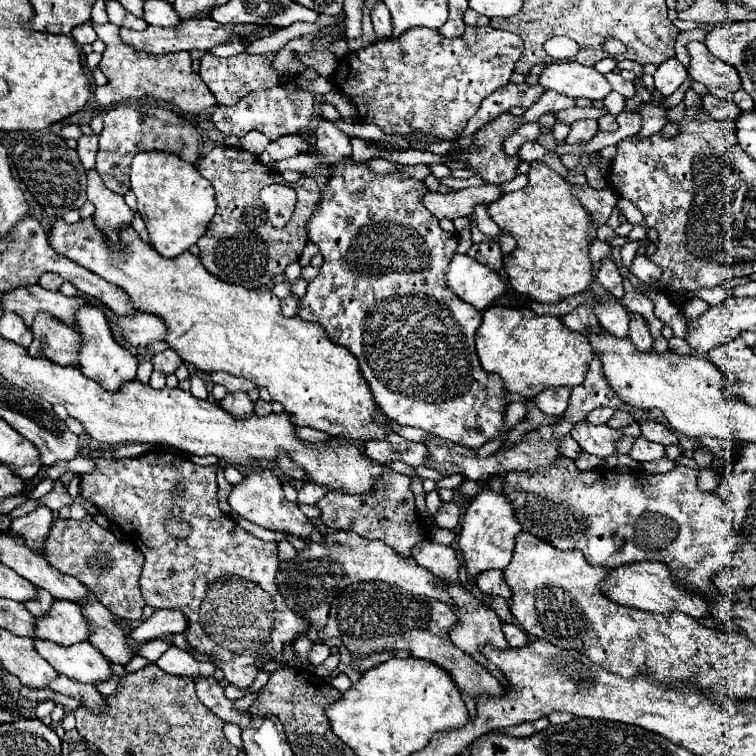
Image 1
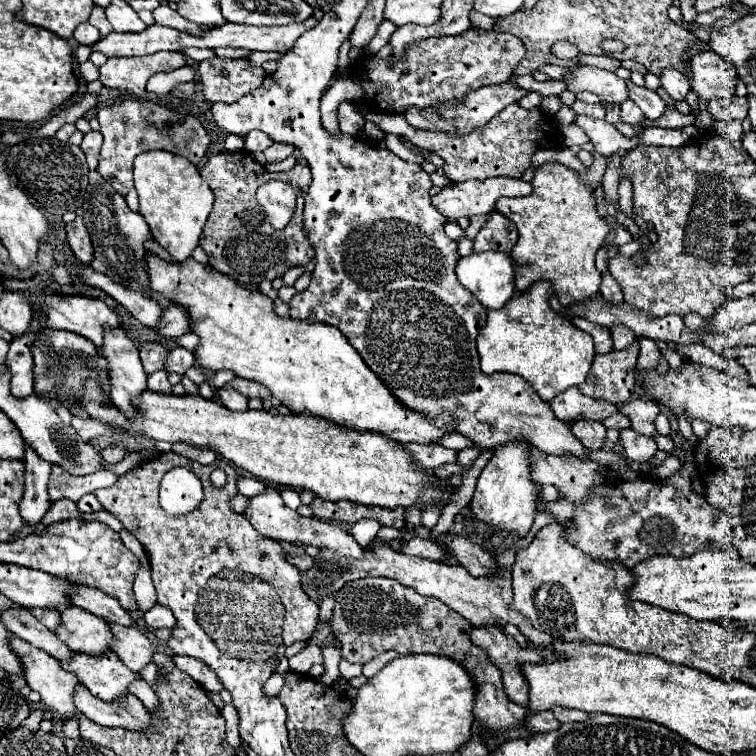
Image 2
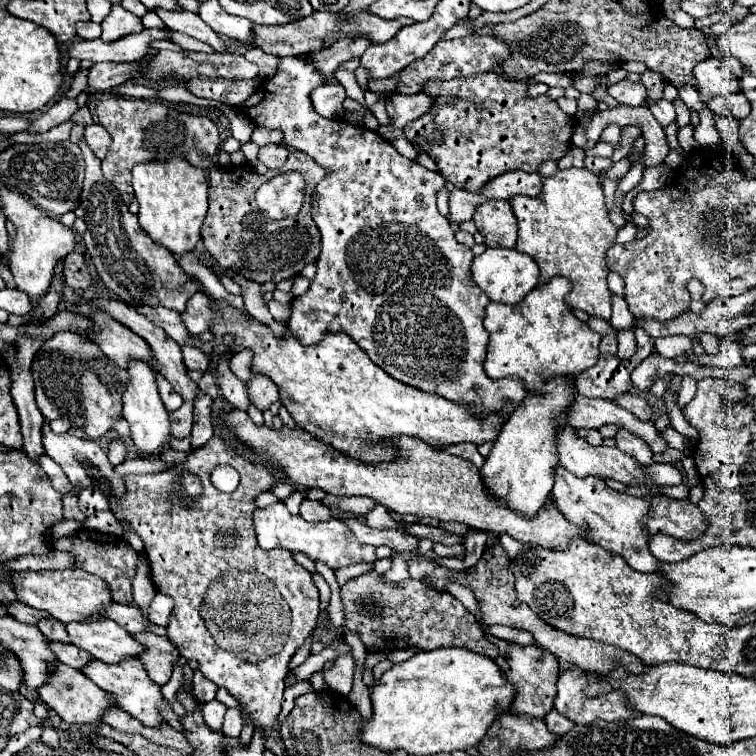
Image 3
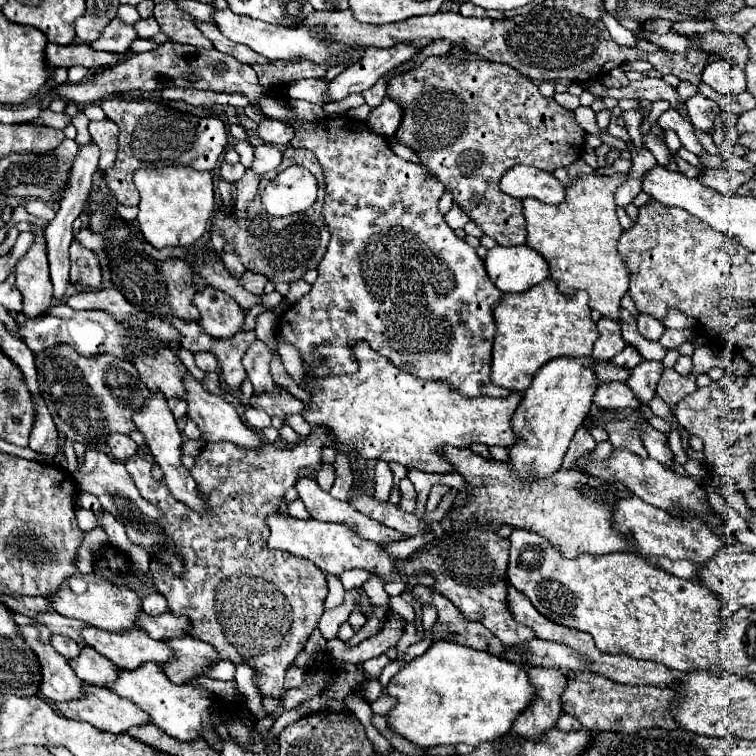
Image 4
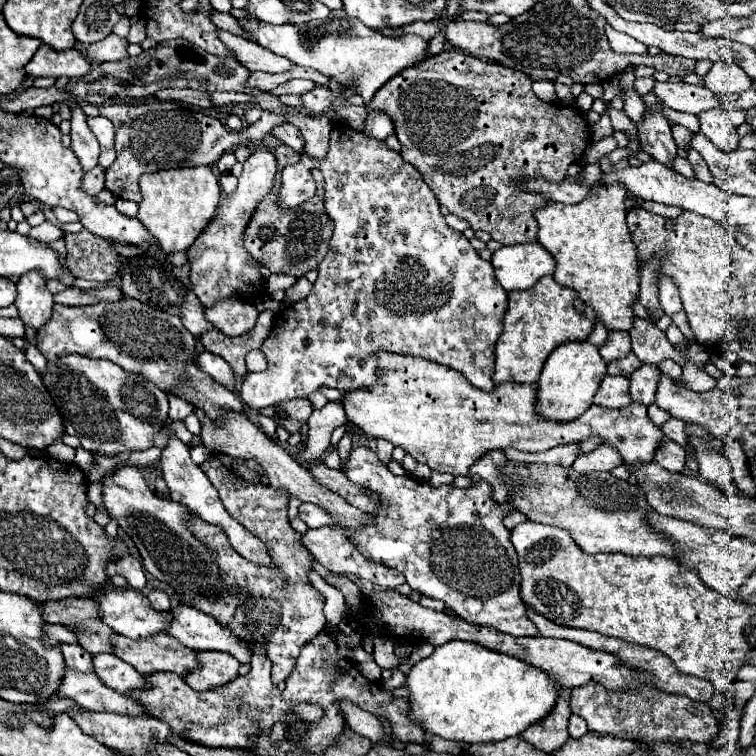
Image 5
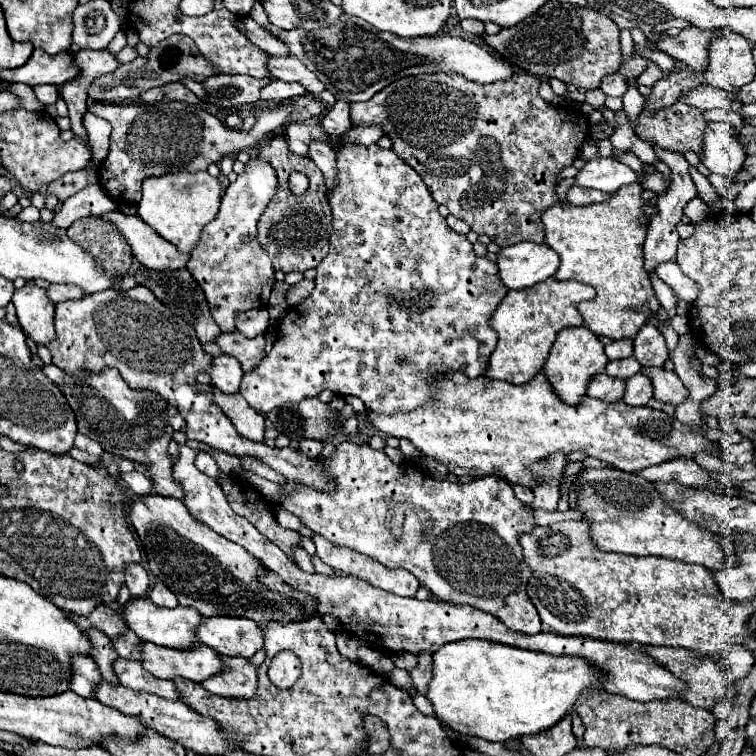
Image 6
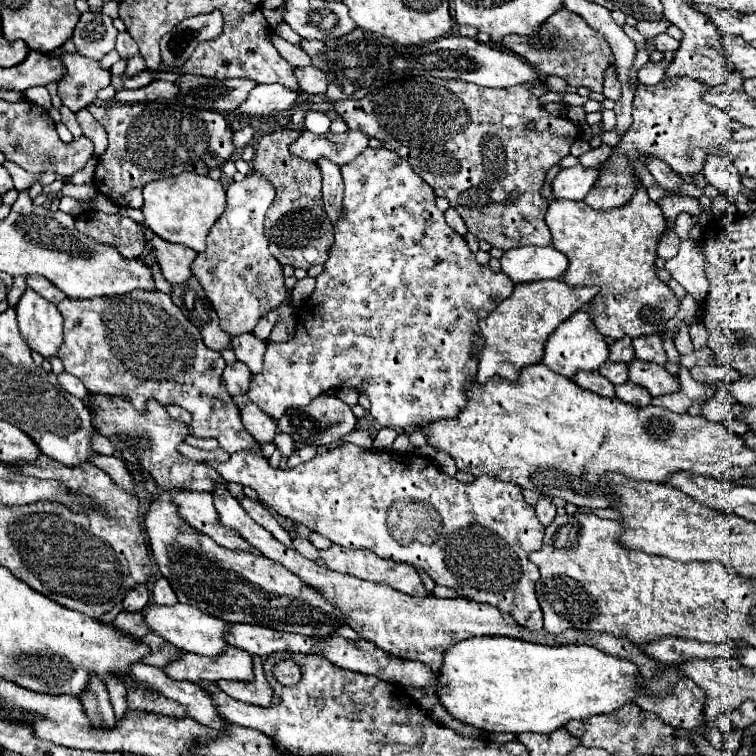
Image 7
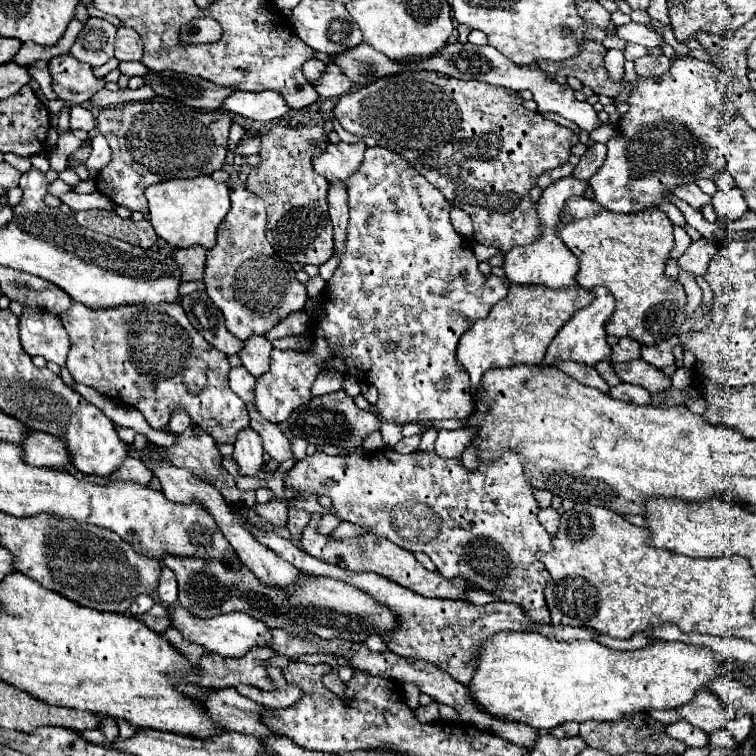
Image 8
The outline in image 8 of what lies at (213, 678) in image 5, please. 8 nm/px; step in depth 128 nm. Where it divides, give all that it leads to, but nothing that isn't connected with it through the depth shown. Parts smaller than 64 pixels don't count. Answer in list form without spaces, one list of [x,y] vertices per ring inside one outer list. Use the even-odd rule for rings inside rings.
[[[270,666],[268,672],[272,674],[272,680],[276,682],[276,690],[264,692],[264,690],[256,690],[254,686],[236,686],[236,690],[238,690],[240,694],[244,694],[246,698],[262,704],[262,706],[276,708],[276,710],[294,706],[294,704],[304,696],[304,690],[300,690],[300,686],[288,684],[288,682],[284,680],[284,674],[280,672],[280,668]]]

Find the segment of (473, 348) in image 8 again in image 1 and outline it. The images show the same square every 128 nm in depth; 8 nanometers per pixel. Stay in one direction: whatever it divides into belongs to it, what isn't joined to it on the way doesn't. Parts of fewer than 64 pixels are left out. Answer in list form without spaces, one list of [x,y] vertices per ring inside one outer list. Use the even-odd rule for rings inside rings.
[[[490,306],[484,310],[482,326],[476,330],[476,352],[486,372],[498,374],[510,392],[536,398],[546,388],[578,386],[592,362],[590,340],[568,330],[556,316],[538,316],[530,308]]]

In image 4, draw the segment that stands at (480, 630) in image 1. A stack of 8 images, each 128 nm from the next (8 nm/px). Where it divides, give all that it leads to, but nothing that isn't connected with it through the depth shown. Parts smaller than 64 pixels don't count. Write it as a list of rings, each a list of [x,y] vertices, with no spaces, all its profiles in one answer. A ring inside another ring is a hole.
[[[524,666],[524,670],[528,670],[532,684],[540,688],[540,698],[532,702],[532,710],[524,710],[524,714],[516,718],[512,732],[522,738],[542,740],[548,730],[556,728],[558,718],[564,714],[560,696],[568,680],[558,670],[536,670],[532,666]]]

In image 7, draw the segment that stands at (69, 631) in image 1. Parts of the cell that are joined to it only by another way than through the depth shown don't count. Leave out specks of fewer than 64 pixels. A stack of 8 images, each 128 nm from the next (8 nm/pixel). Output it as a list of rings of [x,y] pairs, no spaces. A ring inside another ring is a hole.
[[[228,648],[228,654],[220,654],[216,658],[200,656],[200,654],[184,654],[180,662],[172,662],[172,666],[164,668],[176,680],[188,682],[218,682],[218,680],[238,680],[252,682],[254,680],[254,664],[252,654],[240,648]]]

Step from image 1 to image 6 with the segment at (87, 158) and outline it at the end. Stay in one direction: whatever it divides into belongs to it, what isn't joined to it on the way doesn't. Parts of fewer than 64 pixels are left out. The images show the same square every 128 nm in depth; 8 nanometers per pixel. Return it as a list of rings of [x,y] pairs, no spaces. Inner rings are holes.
[[[90,112],[84,114],[84,120],[82,120],[84,128],[86,128],[86,134],[88,134],[88,142],[92,146],[92,158],[96,164],[100,164],[106,154],[108,154],[108,148],[110,148],[110,126],[104,118],[98,118]]]

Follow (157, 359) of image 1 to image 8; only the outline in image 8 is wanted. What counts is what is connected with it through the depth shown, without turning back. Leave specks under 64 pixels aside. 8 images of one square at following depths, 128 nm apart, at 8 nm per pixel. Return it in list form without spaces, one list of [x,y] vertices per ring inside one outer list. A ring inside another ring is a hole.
[[[232,368],[230,370],[230,386],[232,390],[246,402],[246,404],[254,404],[254,386],[256,386],[256,378],[246,370],[246,368]]]

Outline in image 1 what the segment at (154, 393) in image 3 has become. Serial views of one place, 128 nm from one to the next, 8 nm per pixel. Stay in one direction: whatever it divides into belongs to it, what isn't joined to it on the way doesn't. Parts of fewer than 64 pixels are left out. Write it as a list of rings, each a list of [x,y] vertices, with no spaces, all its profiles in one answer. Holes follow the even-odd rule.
[[[88,306],[88,310],[80,310],[80,330],[78,332],[82,336],[80,370],[84,376],[96,380],[108,392],[116,392],[116,390],[120,390],[122,384],[136,380],[138,358],[114,340],[106,314],[100,308]]]

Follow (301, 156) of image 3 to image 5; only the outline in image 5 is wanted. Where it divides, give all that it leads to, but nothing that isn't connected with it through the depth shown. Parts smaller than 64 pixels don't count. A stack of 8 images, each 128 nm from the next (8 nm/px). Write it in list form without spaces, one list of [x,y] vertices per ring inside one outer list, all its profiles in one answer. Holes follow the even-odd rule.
[[[280,144],[278,148],[274,148],[274,152],[278,152],[278,172],[282,172],[282,168],[288,166],[288,164],[300,162],[300,154],[296,150],[284,146],[284,144]],[[312,170],[316,180],[316,196],[298,208],[280,208],[278,206],[278,186],[260,202],[256,208],[246,236],[244,246],[248,252],[264,266],[270,268],[270,272],[282,272],[290,276],[304,276],[308,270],[318,268],[318,264],[324,260],[328,252],[328,242],[332,236],[332,220],[328,218],[324,210],[324,178],[320,170]]]

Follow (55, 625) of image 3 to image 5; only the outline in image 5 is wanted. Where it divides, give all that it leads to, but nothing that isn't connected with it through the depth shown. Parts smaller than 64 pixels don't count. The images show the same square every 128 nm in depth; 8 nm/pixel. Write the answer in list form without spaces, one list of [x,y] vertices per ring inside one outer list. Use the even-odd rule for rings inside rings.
[[[62,644],[62,654],[66,660],[66,666],[70,670],[78,670],[78,672],[94,672],[92,666],[92,654],[88,654],[84,648],[80,648],[78,644]]]

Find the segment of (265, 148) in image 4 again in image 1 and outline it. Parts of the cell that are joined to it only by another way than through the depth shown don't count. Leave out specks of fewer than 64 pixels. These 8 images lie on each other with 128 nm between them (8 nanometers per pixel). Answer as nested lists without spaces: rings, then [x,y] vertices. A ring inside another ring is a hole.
[[[284,136],[284,138],[278,138],[274,142],[268,144],[268,154],[272,160],[284,160],[284,158],[290,158],[290,156],[296,156],[296,154],[302,154],[308,150],[308,142],[300,136]]]

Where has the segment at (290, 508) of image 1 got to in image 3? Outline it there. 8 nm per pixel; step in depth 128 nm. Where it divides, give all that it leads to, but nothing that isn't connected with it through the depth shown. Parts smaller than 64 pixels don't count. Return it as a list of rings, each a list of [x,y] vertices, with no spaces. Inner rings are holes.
[[[278,502],[268,508],[258,508],[254,514],[254,528],[256,528],[258,544],[264,550],[272,550],[278,546],[278,548],[286,548],[290,552],[302,552],[312,562],[316,562],[316,560],[324,562],[330,570],[338,570],[338,568],[360,564],[360,562],[368,562],[368,564],[376,562],[376,548],[368,546],[368,544],[360,544],[356,540],[356,536],[352,534],[352,530],[348,530],[348,526],[344,526],[344,522],[340,522],[340,520],[306,522],[300,516],[292,516],[288,512],[288,508],[284,506],[284,502]]]

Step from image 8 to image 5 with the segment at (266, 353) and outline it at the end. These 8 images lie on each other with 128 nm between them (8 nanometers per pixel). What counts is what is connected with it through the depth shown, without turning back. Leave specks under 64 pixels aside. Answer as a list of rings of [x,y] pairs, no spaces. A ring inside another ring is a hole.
[[[264,310],[258,318],[258,324],[252,332],[244,334],[244,336],[236,336],[236,338],[230,338],[226,334],[222,334],[220,330],[210,330],[208,334],[204,334],[200,340],[204,344],[206,350],[222,356],[236,372],[238,378],[244,378],[244,374],[248,374],[248,368],[246,368],[246,354],[252,352],[252,350],[260,350],[264,340],[268,338],[270,330],[272,330],[272,322],[274,322],[274,312],[270,310]]]

